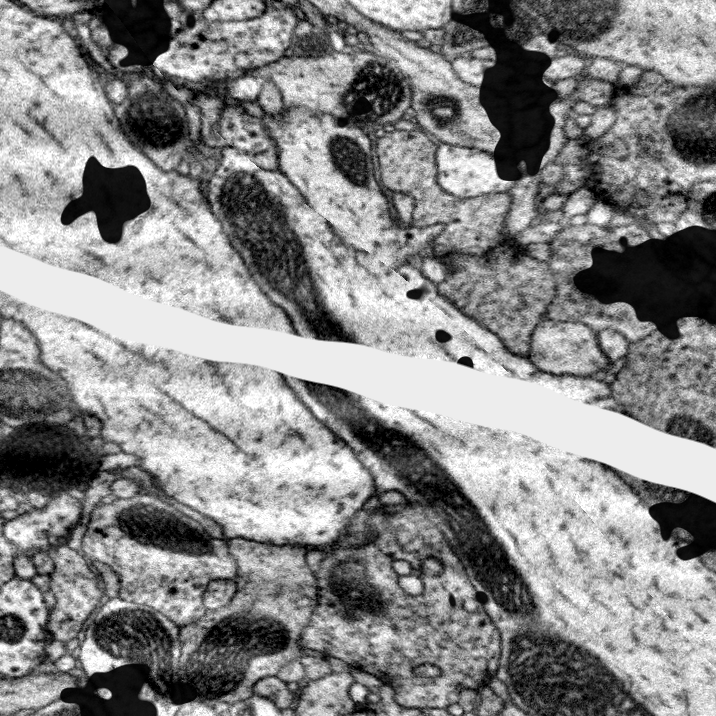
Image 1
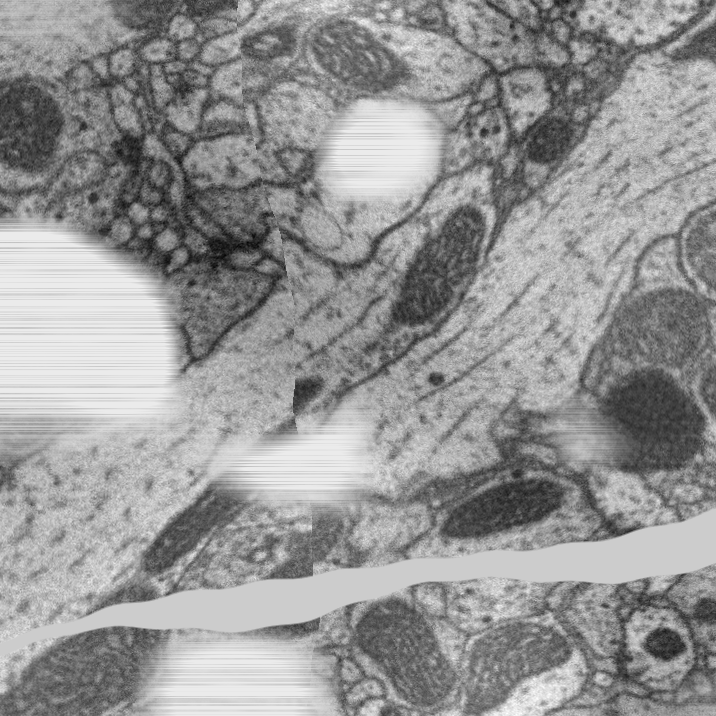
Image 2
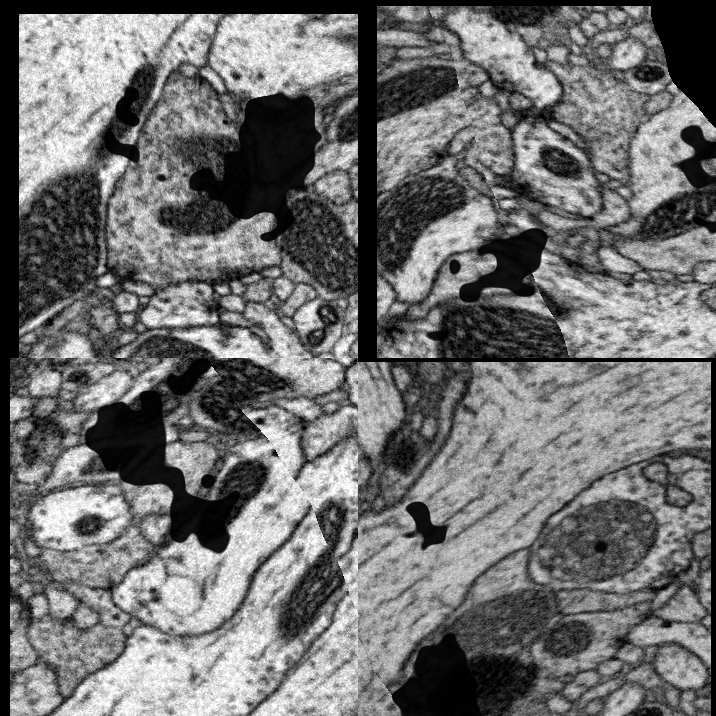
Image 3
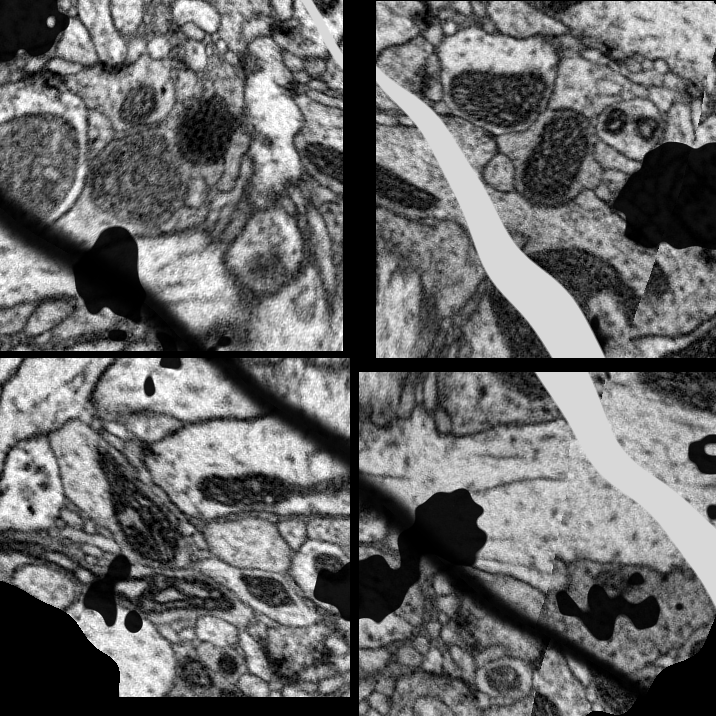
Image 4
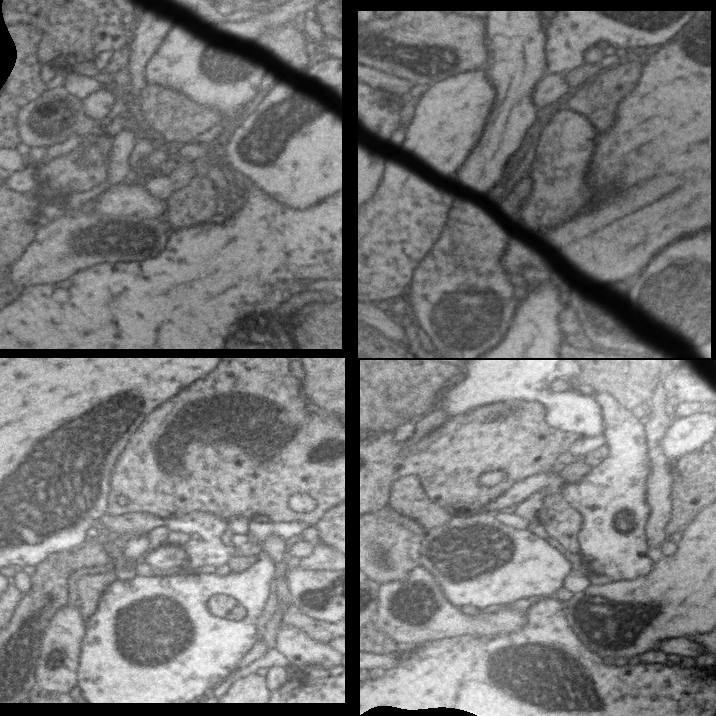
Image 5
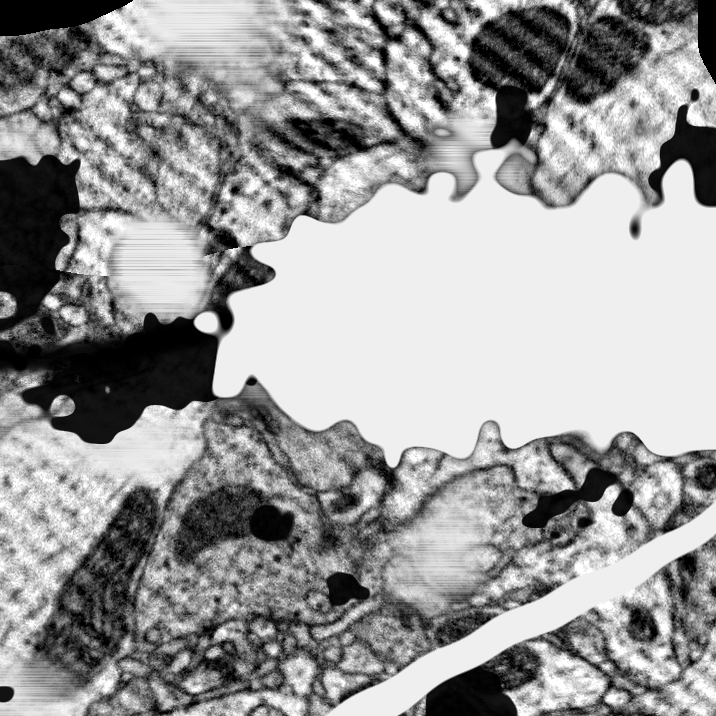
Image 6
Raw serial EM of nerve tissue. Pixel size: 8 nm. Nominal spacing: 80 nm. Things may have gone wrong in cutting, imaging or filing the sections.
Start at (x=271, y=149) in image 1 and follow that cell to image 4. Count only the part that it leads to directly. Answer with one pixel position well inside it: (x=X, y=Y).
(x=148, y=428)

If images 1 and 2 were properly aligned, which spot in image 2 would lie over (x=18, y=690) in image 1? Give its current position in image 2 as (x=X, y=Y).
(x=652, y=711)

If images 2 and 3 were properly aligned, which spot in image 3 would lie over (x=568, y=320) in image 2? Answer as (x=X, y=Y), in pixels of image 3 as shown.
(x=400, y=624)

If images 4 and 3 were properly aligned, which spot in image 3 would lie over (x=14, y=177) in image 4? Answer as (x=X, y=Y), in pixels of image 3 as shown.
(x=595, y=534)

